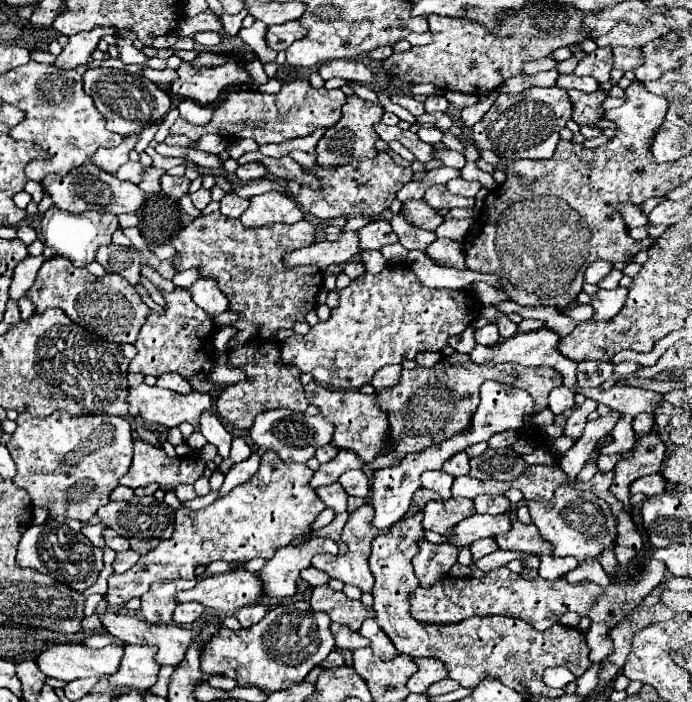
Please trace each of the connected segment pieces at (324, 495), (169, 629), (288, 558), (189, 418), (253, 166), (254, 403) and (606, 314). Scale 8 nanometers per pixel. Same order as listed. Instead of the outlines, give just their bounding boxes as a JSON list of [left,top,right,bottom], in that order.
[[317,483,347,513],[97,599,199,667],[259,537,337,597],[125,383,211,429],[237,163,267,181],[171,211,323,429],[589,287,627,321]]

